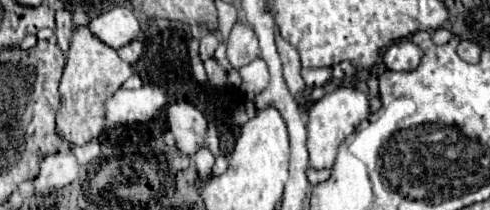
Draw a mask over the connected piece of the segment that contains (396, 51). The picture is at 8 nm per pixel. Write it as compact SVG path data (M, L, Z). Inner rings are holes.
M401 39L397 43L391 43L383 51L383 63L387 69L393 69L393 71L411 71L419 65L421 55L423 53L415 43Z

